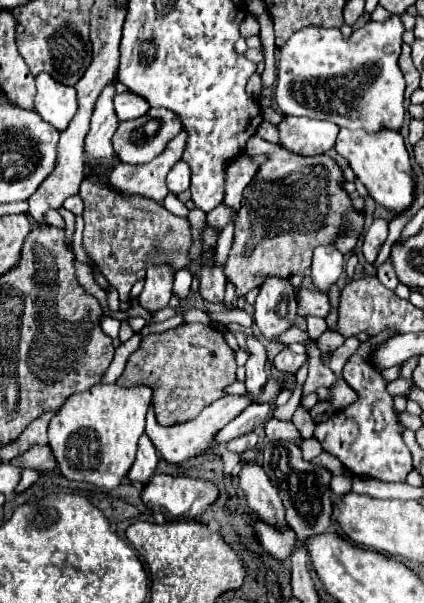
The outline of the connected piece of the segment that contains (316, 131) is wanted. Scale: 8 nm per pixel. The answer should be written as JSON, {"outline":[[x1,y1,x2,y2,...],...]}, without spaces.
{"outline":[[285,117,279,123,281,145,297,155,321,155,335,145,339,127,329,121]]}

